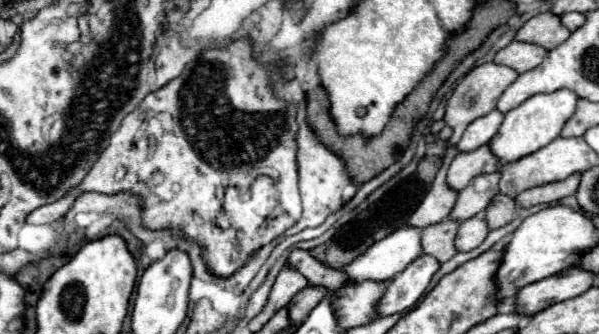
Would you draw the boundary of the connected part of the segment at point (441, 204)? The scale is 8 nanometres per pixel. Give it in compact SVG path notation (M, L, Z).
M449 147L445 151L445 157L443 157L443 165L429 189L429 193L425 195L423 203L417 207L417 211L413 213L413 217L409 219L411 225L417 225L417 227L427 227L427 225L433 225L433 223L439 223L443 219L449 217L451 209L455 207L455 201L457 201L457 191L451 189L447 185L447 169L453 161L453 157L459 153L457 147Z

